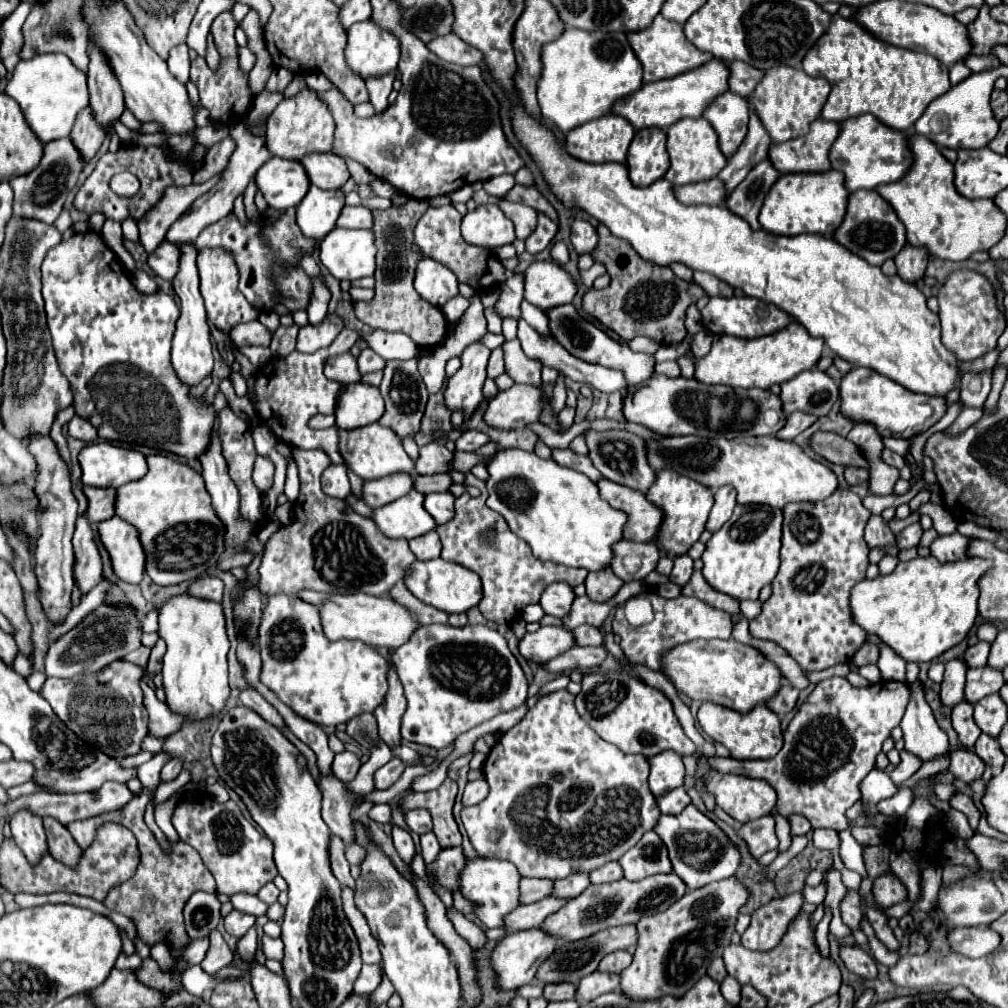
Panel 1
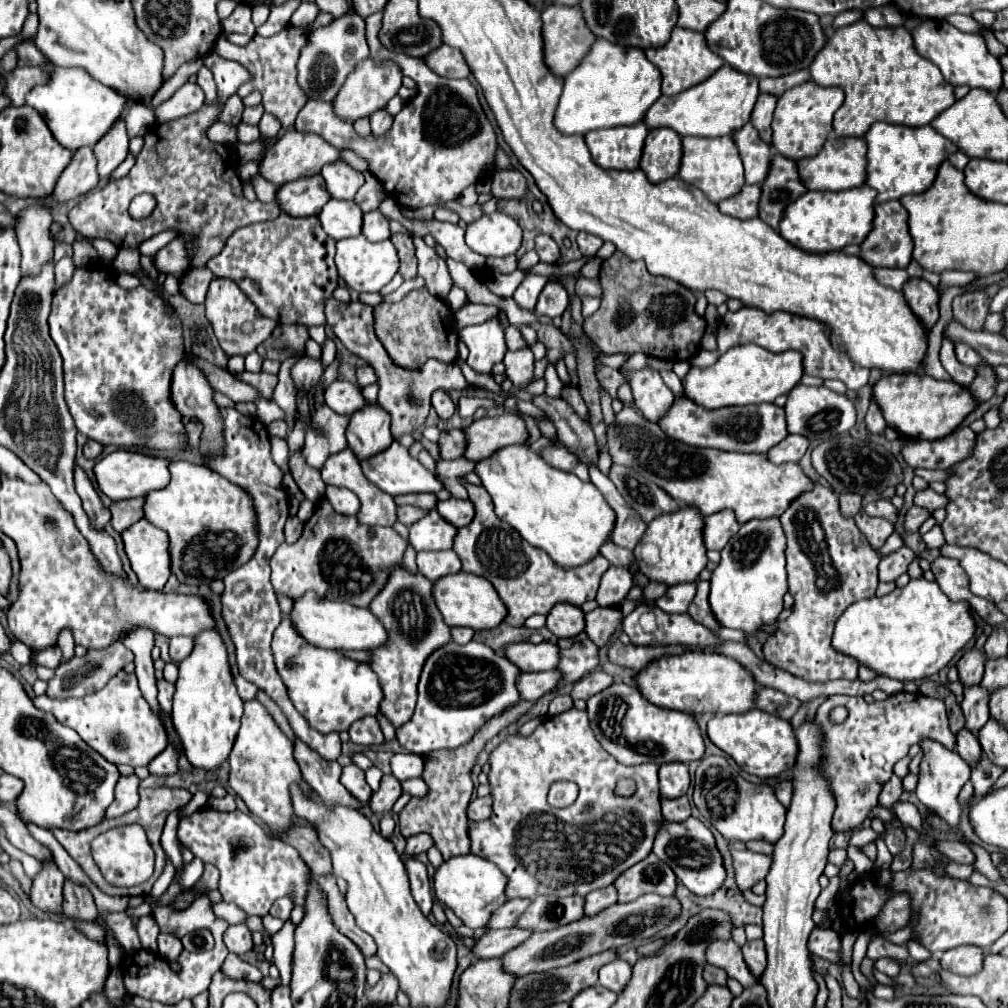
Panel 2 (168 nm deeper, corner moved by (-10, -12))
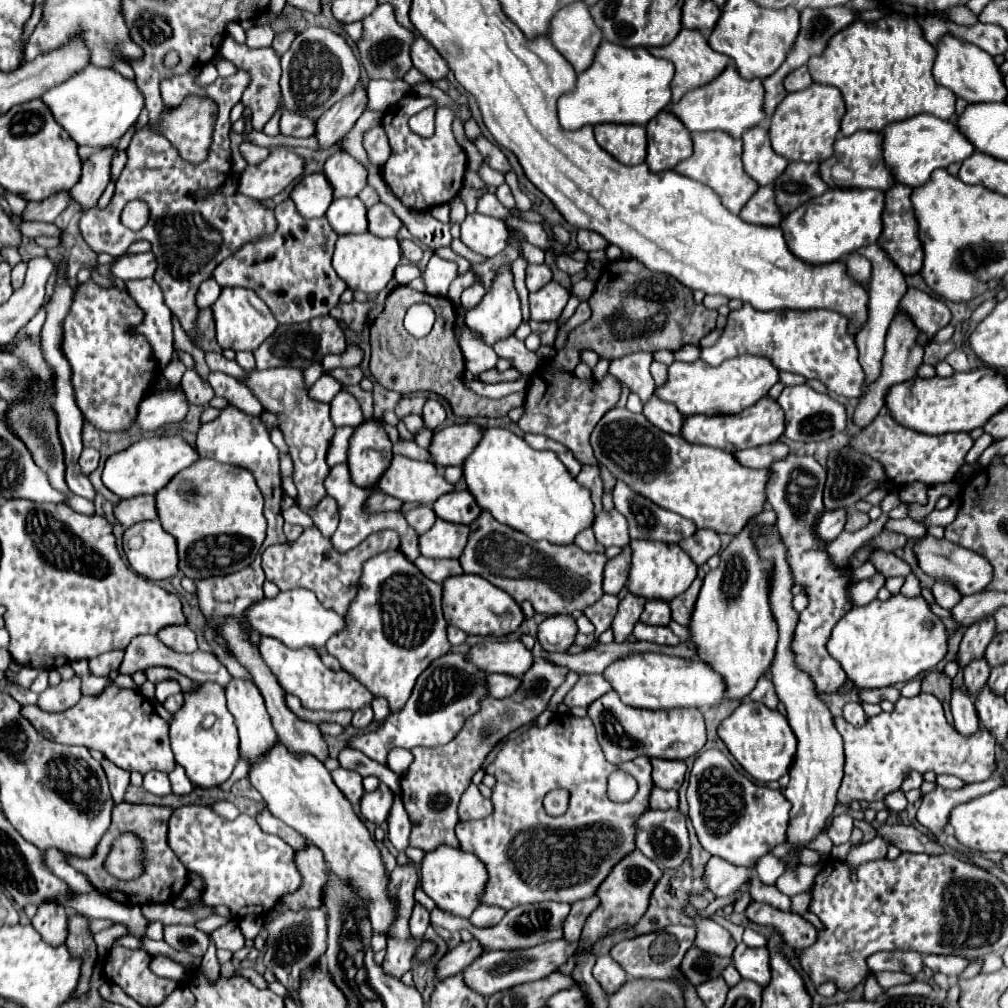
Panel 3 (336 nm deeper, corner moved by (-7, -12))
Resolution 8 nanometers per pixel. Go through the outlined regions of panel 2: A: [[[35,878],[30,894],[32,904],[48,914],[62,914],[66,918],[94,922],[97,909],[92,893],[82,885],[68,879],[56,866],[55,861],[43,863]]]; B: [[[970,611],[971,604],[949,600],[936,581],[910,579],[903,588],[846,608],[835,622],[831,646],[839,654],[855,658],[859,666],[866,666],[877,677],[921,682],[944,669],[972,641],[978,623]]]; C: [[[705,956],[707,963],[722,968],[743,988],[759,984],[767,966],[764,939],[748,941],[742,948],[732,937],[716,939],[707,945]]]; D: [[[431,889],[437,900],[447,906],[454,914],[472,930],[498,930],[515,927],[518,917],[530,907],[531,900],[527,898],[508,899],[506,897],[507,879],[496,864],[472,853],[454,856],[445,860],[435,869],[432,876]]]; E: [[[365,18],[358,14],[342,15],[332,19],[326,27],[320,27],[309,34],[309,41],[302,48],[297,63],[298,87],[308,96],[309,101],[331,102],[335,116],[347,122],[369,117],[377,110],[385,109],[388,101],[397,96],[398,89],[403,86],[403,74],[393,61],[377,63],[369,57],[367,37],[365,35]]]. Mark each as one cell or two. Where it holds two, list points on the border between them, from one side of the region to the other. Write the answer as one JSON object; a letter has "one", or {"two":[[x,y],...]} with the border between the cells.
{"A":{"two":[[65,879],[62,886],[63,911]]},"B":"one","C":{"two":[[741,948],[740,951],[746,967],[758,979]]},"D":{"two":[[508,899],[489,917],[486,925],[487,928]]},"E":{"two":[[369,57],[364,58],[345,78],[333,102]]}}

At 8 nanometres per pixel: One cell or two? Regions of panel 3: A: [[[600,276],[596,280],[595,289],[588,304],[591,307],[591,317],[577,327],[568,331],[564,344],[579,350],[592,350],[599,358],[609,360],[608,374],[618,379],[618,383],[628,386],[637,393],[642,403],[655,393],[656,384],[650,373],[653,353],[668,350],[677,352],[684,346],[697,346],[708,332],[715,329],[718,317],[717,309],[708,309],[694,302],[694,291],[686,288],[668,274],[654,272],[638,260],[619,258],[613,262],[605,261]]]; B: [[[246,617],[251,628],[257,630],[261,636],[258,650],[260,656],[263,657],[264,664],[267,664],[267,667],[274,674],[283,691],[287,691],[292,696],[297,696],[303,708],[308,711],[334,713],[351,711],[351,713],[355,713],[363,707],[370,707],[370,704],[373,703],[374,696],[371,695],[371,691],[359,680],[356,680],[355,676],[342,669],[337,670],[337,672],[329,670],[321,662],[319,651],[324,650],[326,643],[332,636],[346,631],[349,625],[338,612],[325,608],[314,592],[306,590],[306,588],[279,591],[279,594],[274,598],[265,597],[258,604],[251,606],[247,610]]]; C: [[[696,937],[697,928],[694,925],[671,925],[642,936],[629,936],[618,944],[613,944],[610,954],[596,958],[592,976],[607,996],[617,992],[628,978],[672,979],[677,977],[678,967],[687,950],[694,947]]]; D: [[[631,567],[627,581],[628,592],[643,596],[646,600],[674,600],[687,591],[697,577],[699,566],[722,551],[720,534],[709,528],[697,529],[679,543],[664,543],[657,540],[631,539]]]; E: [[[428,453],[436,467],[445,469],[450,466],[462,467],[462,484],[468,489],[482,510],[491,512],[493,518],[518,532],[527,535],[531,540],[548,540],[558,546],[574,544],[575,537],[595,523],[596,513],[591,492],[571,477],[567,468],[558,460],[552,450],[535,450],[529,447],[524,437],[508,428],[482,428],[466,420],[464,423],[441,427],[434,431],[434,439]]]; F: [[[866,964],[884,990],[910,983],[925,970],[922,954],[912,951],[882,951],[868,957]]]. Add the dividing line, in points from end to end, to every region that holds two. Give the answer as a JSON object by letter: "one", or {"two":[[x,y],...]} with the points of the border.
{"A":{"two":[[652,353],[644,350],[628,352],[610,361]]},"B":{"two":[[261,637],[263,635],[276,637],[288,647],[294,649],[309,646],[319,650]]},"C":{"two":[[608,954],[619,965],[629,977]]},"D":{"two":[[678,543],[688,555],[698,566]]},"E":{"two":[[484,429],[482,431],[482,438],[464,460],[462,466]]},"F":{"two":[[871,972],[882,970],[903,971],[914,977]]}}

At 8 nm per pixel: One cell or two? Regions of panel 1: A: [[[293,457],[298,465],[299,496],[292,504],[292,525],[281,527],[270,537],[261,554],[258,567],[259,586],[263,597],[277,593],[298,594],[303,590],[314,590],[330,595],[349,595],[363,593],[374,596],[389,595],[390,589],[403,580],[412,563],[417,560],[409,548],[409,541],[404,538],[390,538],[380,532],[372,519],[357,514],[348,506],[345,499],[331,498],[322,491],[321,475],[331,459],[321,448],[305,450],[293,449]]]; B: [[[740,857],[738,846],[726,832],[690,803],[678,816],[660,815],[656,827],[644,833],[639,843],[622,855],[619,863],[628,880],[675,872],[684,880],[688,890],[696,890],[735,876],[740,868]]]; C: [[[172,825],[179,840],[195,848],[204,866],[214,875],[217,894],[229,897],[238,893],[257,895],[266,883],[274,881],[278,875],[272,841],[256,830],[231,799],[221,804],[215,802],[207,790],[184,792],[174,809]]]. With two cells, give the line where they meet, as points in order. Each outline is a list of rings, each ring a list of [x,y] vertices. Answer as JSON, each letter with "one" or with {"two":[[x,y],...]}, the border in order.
{"A":"one","B":{"two":[[653,828],[667,850],[673,871]]},"C":"one"}

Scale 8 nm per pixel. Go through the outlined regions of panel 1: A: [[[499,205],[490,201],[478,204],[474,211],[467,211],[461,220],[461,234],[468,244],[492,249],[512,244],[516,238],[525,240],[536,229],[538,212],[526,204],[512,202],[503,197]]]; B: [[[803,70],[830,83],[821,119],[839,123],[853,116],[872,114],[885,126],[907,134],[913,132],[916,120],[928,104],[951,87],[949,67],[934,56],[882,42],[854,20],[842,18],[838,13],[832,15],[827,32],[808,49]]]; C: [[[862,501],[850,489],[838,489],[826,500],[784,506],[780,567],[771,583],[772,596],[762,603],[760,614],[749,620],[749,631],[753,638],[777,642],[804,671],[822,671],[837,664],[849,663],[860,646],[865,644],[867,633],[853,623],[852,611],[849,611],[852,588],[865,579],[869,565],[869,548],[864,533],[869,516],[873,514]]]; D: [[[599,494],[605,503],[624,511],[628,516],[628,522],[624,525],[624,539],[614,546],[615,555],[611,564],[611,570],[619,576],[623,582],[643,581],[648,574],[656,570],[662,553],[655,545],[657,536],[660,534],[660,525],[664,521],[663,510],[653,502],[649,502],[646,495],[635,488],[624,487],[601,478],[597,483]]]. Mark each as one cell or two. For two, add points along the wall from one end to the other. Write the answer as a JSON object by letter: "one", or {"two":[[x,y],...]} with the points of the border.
{"A":{"two":[[499,205],[499,209],[514,224],[514,235],[516,237]]},"B":"one","C":"one","D":{"two":[[624,539],[639,542],[654,543]]}}

